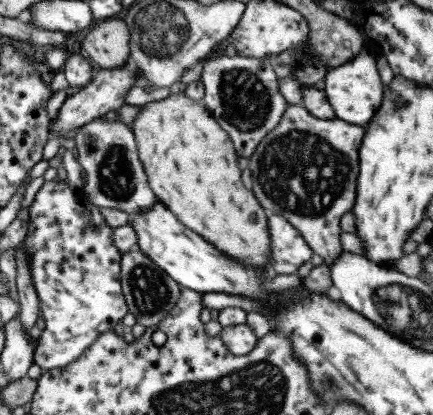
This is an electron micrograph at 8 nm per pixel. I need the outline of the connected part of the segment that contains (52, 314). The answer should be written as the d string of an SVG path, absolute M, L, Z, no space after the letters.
M53 180L44 182L28 209L28 214L30 214L28 230L24 240L22 240L19 246L26 248L26 262L28 262L28 266L30 266L30 280L32 280L32 284L34 284L34 290L36 290L38 300L40 301L44 319L44 329L39 336L35 352L33 353L33 363L41 367L42 370L62 369L69 366L86 350L89 350L90 346L92 346L95 340L104 332L113 330L114 326L129 312L128 303L126 303L126 298L124 298L124 293L122 293L122 285L120 282L120 262L123 254L118 247L114 247L114 243L112 242L112 240L114 240L114 229L104 221L104 216L102 216L98 208L99 206L92 203L84 192L72 190L67 181Z

